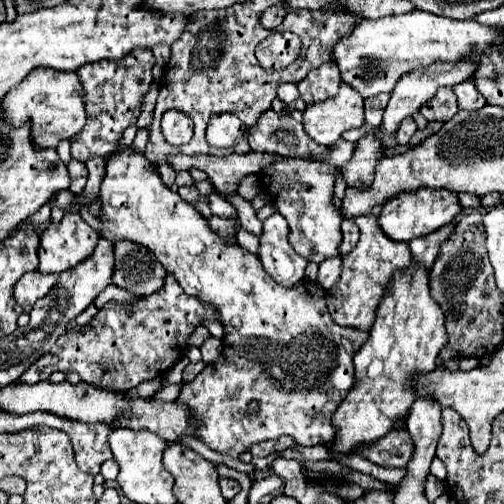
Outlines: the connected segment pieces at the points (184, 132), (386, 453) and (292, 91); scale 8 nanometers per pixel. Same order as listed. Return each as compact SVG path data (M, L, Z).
M166 111L162 117L162 133L170 145L186 145L192 139L192 121L182 111Z
M394 429L376 441L376 445L364 445L364 449L360 449L362 457L380 467L406 467L412 459L412 453L414 445L406 429Z
M288 83L288 85L280 85L278 87L278 99L284 101L284 103L292 103L298 99L298 89L294 83Z

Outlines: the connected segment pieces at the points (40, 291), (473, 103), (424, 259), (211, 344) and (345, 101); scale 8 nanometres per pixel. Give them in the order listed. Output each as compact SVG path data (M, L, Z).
M32 271L32 273L26 273L24 277L18 279L18 283L14 285L12 297L14 297L14 301L18 305L32 307L34 301L40 299L40 297L44 297L52 289L54 283L56 283L56 275Z
M468 79L468 81L460 83L460 85L456 85L456 87L454 87L454 93L456 93L456 97L458 97L458 107L460 107L460 109L472 111L472 109L480 109L480 107L486 105L486 99L484 99L484 97L480 95L480 91L476 89L474 79Z
M456 221L452 225L444 225L444 229L436 229L436 233L428 235L428 237L418 237L416 241L410 241L410 251L412 251L412 263L424 267L424 269L432 269L432 263L440 251L440 245L444 243L444 239L452 233Z
M211 336L202 344L200 351L206 364L215 363L222 352L222 340Z
M342 83L336 97L306 107L302 125L316 143L330 147L344 131L364 125L364 97Z

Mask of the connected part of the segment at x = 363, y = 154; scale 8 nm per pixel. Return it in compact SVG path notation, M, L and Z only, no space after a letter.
M368 133L356 141L356 151L348 165L340 167L340 173L348 187L356 187L360 191L368 189L374 179L374 167L384 157L382 139L376 133Z

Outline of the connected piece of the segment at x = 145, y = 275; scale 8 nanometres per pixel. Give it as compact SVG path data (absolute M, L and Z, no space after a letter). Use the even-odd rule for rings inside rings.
M116 241L114 261L112 283L136 295L154 293L160 289L166 277L166 269L160 265L160 261L156 261L150 249L140 243Z

